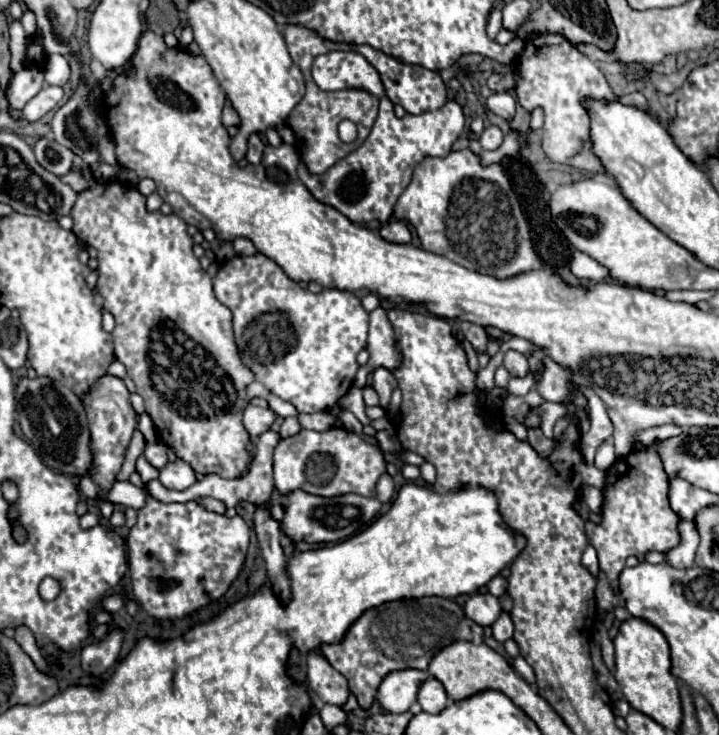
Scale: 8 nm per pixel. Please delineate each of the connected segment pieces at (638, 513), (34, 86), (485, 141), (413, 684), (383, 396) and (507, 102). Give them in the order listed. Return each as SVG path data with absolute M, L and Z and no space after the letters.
M654 451L630 453L608 469L604 487L602 523L586 523L588 541L598 551L600 569L608 575L614 593L618 593L618 575L624 569L626 557L644 555L648 551L668 551L680 543L678 515L668 505L668 475Z
M22 69L12 79L8 103L14 109L22 109L42 89L42 85L44 85L44 71L42 69Z
M490 125L490 127L486 127L484 133L480 135L480 145L482 145L484 149L498 149L498 147L502 145L502 139L504 139L502 131L500 131L498 127Z
M402 669L388 673L378 689L380 705L390 713L408 711L416 703L422 681L426 681L428 677L428 671L418 669Z
M380 367L380 369L374 371L374 389L376 389L378 397L380 397L380 407L382 407L384 411L388 411L390 393L392 393L392 389L396 389L396 387L398 387L398 381L394 379L394 375L392 375L390 371L386 371L384 367Z
M492 93L486 99L486 105L490 111L496 111L504 119L510 119L514 115L514 97L510 97L508 93Z

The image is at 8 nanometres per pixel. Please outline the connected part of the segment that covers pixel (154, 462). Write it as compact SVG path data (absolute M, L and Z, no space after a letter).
M152 443L152 445L146 445L146 459L156 469L161 470L166 463L168 463L168 457L166 457L166 447L160 445L160 443Z

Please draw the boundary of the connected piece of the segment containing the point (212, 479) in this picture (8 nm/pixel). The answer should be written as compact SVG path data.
M266 431L258 437L256 441L256 447L254 447L254 457L252 457L252 463L250 463L250 469L244 477L238 477L238 479L224 479L220 475L206 475L202 481L198 481L198 485L192 485L190 489L186 491L170 491L166 489L158 479L152 479L148 483L144 483L144 489L148 491L150 497L162 501L162 503L186 503L186 501L192 501L192 499L198 499L198 497L214 497L214 499L220 499L226 507L236 507L238 503L242 501L248 501L256 507L266 507L270 509L272 505L272 491L274 491L274 479L272 479L272 451L274 447L278 445L280 441L280 435L274 433L274 431Z

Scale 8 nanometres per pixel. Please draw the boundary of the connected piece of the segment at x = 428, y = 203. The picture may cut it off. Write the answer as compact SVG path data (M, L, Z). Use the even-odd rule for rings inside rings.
M470 149L450 153L444 159L426 157L422 163L418 163L410 185L394 205L392 217L410 223L416 229L422 249L432 251L436 255L444 255L466 269L492 275L498 279L508 279L532 269L542 269L542 261L534 251L530 229L524 229L526 227L524 213L520 209L520 203L510 187L504 169L500 165L482 167L480 157L474 155Z

